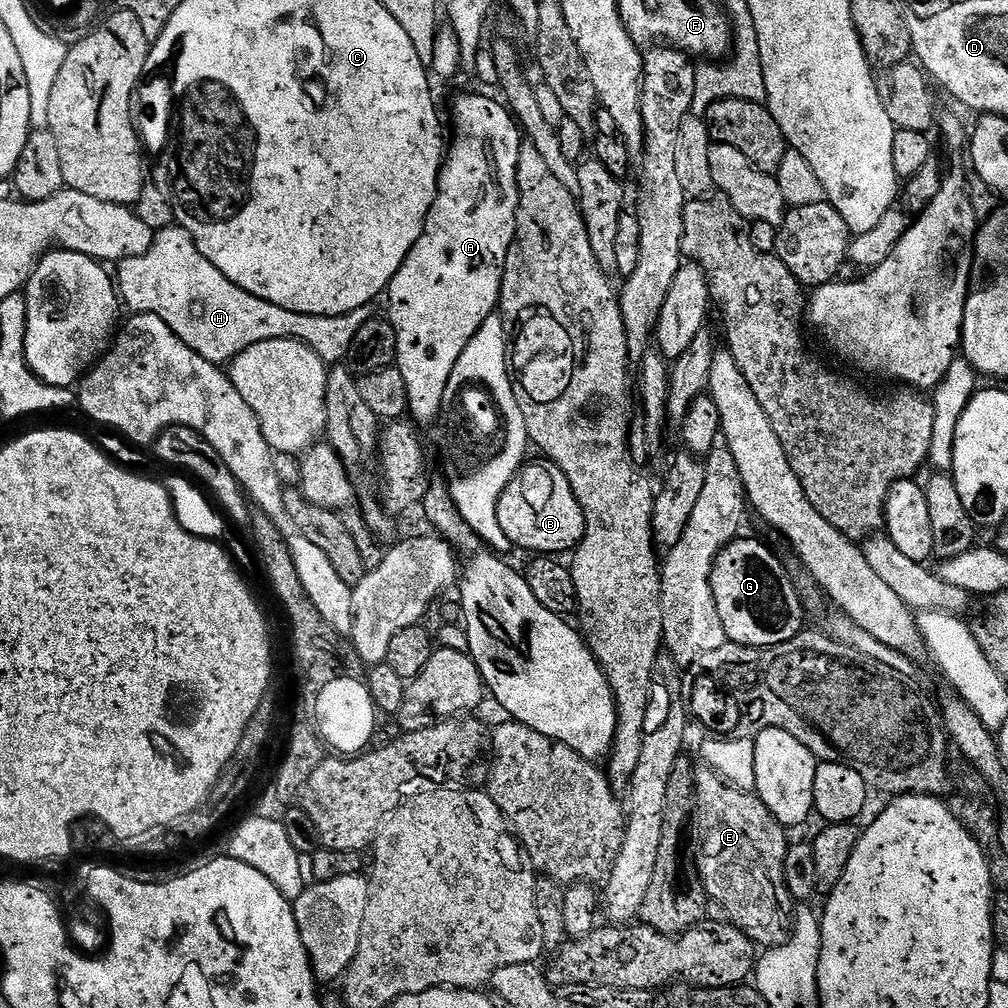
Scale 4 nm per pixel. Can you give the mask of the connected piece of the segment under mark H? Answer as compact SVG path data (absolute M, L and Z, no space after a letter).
M173 226L161 228L153 235L150 250L146 254L137 256L125 256L119 261L117 272L114 272L114 280L118 285L118 295L125 305L132 307L133 313L145 312L154 314L194 350L194 354L202 354L206 362L224 366L232 361L242 350L250 350L258 342L267 340L301 340L305 346L312 348L318 358L322 358L329 366L339 365L347 361L348 351L354 342L354 334L362 330L367 320L373 319L374 312L371 307L359 308L345 316L311 316L310 314L298 314L294 310L282 310L282 306L274 306L270 302L262 302L262 298L254 298L254 294L246 294L242 286L234 286L210 258L206 258L198 250L194 238L185 228Z

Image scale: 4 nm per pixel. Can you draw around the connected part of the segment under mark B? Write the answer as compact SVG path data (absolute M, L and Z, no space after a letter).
M536 458L533 464L525 463L506 486L498 502L498 526L502 526L509 545L532 552L528 554L564 554L560 552L571 553L579 546L584 536L584 515L566 474L549 460Z

